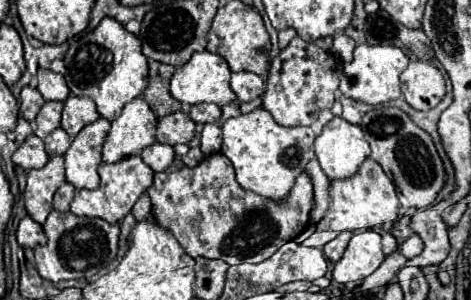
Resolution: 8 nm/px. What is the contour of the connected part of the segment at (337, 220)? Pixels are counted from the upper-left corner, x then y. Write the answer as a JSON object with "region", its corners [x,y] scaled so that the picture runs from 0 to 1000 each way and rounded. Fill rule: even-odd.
{"region":[[[777,530],[760,577],[743,597],[722,597],[701,610],[701,690],[696,737],[701,763],[713,777],[752,770],[752,763],[786,763],[815,743],[837,743],[845,730],[845,650],[837,610],[811,570],[811,557],[794,530]]]}

